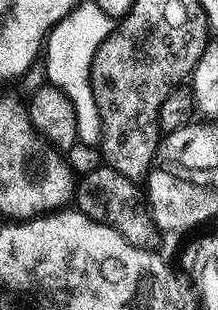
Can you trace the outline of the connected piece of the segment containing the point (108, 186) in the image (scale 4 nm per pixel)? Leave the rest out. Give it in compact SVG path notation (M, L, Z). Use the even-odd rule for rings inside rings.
M99 167L90 169L81 180L79 177L75 181L75 207L79 211L85 212L91 220L97 220L114 230L118 230L118 234L122 234L122 238L126 238L126 242L139 248L152 248L157 243L158 231L142 203L141 189L140 192L136 189L138 187L137 181L122 175L113 168Z

